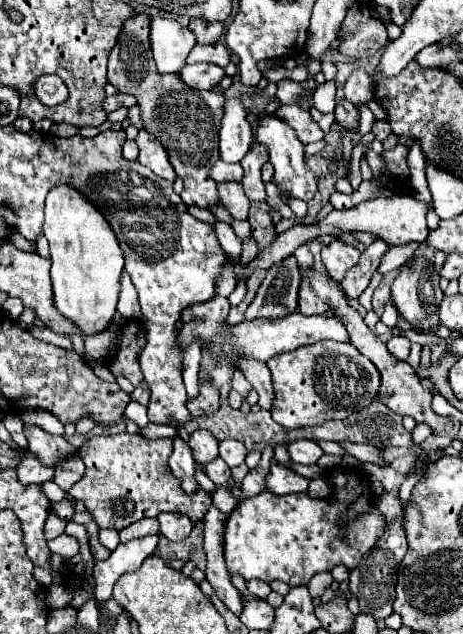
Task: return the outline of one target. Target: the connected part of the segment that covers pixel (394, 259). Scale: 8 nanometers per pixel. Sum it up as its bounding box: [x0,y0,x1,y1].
[380,242,422,274]

